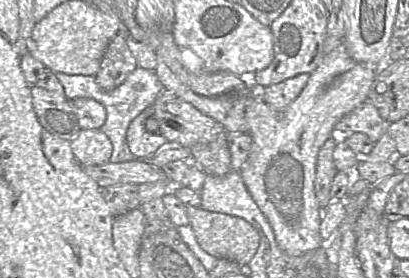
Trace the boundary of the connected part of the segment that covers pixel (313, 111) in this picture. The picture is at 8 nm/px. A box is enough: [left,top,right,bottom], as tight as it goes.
[240,42,376,256]

